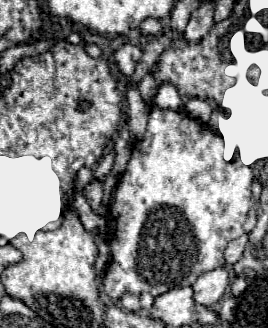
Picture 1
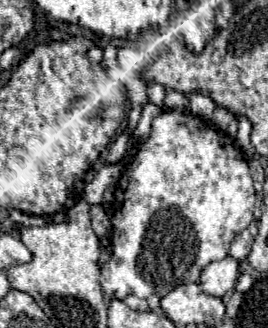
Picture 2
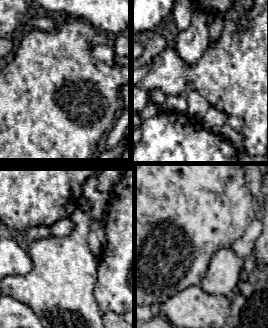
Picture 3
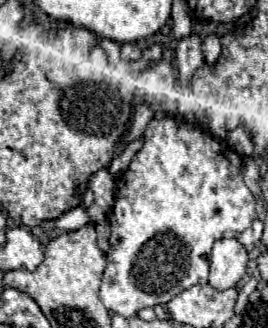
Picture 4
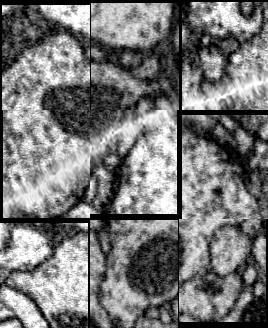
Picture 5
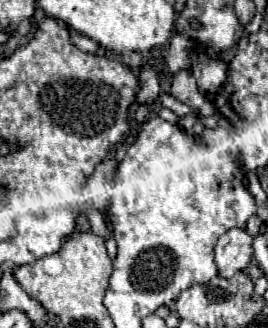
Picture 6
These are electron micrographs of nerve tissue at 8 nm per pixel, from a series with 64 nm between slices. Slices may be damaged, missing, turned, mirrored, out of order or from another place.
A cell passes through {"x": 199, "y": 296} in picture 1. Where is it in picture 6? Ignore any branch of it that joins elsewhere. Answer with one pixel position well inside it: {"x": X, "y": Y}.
{"x": 234, "y": 251}

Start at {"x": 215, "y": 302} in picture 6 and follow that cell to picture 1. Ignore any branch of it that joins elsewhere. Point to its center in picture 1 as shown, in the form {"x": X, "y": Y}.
{"x": 175, "y": 309}

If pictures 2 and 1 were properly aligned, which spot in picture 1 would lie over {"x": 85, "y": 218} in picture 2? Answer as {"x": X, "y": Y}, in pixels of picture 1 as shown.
{"x": 81, "y": 221}

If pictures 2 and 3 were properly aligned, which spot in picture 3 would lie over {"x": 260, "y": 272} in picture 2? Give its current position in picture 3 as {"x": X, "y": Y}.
{"x": 258, "y": 277}

